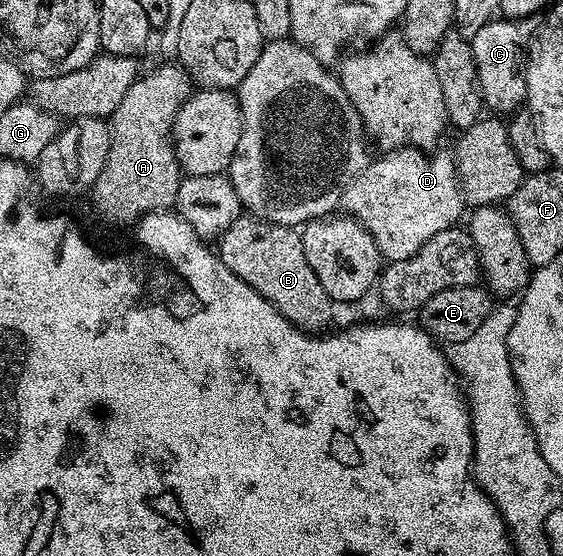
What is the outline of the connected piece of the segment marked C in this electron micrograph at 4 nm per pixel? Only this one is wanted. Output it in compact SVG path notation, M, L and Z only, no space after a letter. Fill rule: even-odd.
M523 17L519 21L493 19L469 39L483 104L490 112L491 109L495 112L492 114L514 114L526 102L527 58L536 28L536 22L529 17Z

